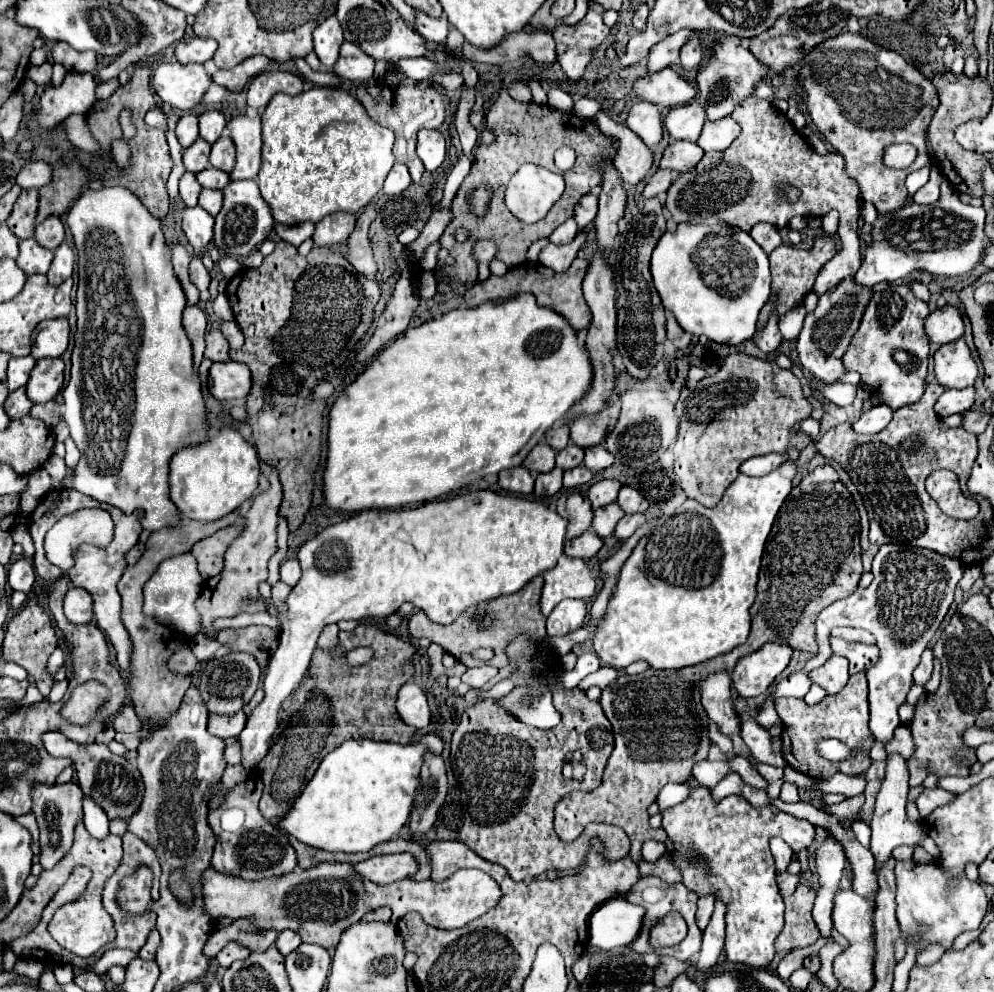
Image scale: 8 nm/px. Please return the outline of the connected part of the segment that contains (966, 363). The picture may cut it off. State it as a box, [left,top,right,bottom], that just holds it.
[934,339,978,389]

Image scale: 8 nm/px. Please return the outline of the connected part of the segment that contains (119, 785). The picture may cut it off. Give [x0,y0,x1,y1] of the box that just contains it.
[42,733,144,819]

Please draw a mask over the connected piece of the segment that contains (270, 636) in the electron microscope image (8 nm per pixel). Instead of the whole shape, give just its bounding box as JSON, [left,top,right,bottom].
[214,625,278,669]

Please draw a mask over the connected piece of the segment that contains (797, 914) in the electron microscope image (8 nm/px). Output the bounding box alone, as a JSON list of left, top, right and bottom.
[775,885,820,953]

